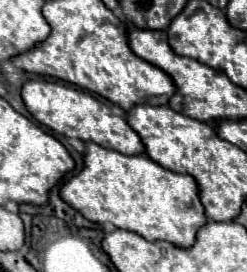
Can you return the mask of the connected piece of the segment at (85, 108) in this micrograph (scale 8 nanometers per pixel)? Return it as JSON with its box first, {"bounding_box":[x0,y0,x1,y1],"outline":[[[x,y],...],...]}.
{"bounding_box":[22,79,144,155],"outline":[[[28,79],[22,85],[22,101],[24,101],[26,109],[30,111],[30,115],[38,123],[46,125],[48,129],[52,129],[60,135],[82,139],[82,141],[92,141],[92,143],[98,143],[100,147],[114,149],[114,151],[124,153],[124,155],[144,153],[144,145],[142,145],[140,137],[126,123],[126,119],[114,115],[110,105],[106,105],[104,101],[100,101],[98,97],[94,97],[92,93],[88,93],[84,89],[64,85],[64,83],[58,83],[58,81]]]}

